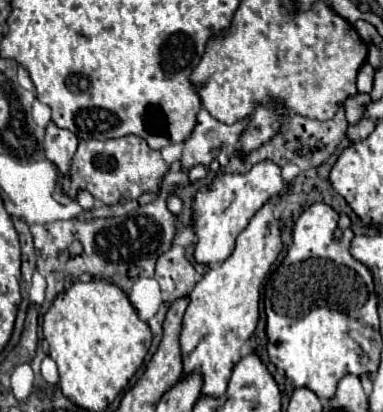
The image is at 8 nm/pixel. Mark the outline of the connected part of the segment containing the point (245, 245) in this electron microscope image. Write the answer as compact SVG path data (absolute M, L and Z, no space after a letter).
M278 196L270 198L250 220L250 224L236 238L234 252L218 266L208 268L202 280L190 292L190 304L184 314L180 348L184 360L184 374L202 372L202 394L222 396L226 392L232 368L240 360L240 348L252 336L258 324L260 286L282 250L280 228L276 218Z

